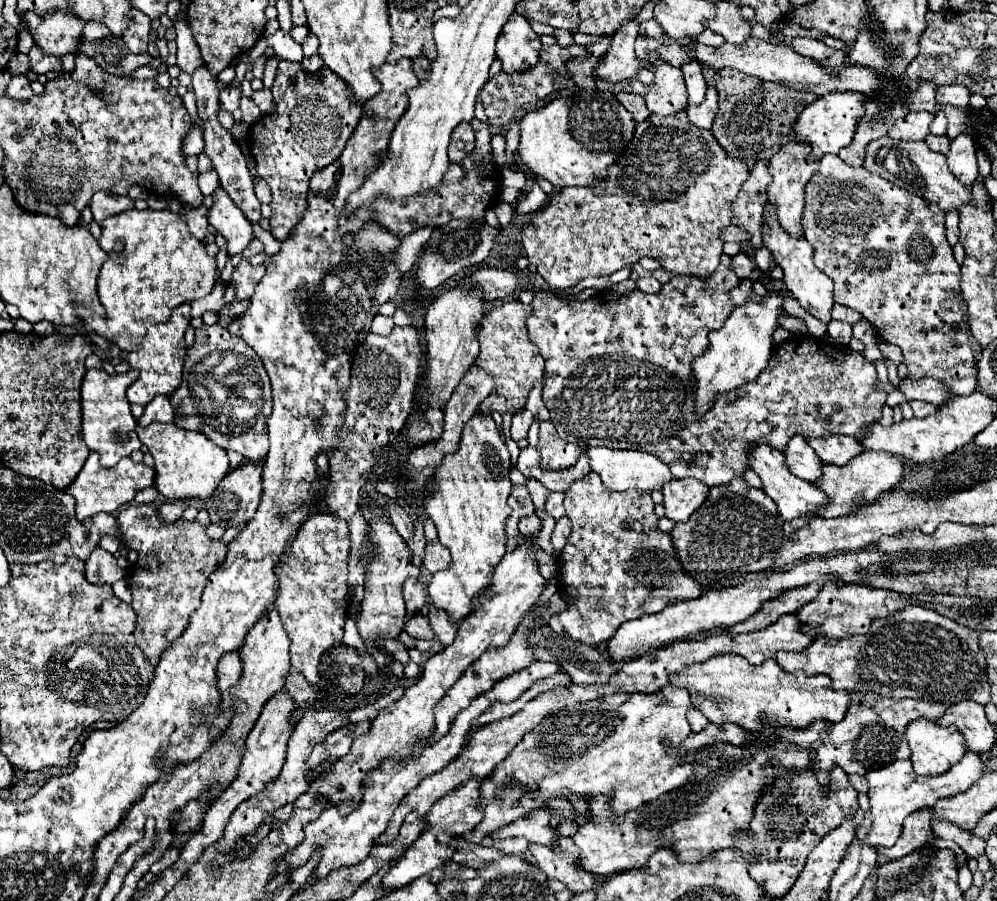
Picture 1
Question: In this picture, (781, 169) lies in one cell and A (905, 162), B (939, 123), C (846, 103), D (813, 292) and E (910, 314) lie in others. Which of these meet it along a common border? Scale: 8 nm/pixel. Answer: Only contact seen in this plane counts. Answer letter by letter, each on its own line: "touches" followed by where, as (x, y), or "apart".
A: apart
B: apart
C: touches (810, 150)
D: touches (781, 224)
E: touches (804, 199)

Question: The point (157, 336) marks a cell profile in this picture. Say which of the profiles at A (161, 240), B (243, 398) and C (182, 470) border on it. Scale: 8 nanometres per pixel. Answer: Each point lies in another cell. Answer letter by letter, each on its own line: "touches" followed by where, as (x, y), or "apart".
A: touches (155, 324)
B: touches (181, 373)
C: apart

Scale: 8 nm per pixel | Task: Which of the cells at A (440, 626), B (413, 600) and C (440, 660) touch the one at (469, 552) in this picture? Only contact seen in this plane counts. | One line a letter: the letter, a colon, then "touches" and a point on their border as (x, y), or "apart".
A: touches (444, 611)
B: touches (426, 591)
C: touches (484, 589)

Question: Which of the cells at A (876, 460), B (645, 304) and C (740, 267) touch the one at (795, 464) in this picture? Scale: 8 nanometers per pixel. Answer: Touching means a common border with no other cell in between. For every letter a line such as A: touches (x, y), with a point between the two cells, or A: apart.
A: touches (821, 475)
B: touches (791, 437)
C: apart

